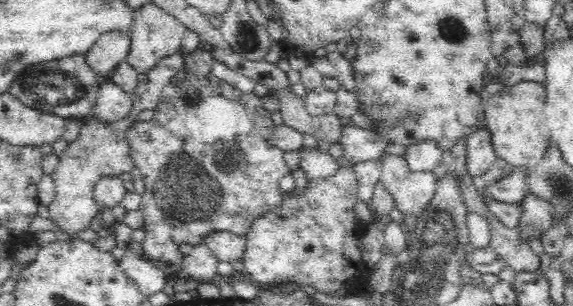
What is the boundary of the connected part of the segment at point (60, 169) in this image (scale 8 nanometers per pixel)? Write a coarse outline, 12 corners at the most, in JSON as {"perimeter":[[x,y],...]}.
{"perimeter":[[153,67],[117,122],[92,119],[52,173],[50,219],[65,233],[95,227],[95,185],[134,167],[126,131],[155,110],[167,81]]}

